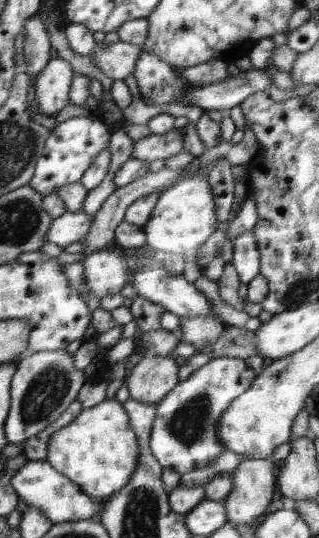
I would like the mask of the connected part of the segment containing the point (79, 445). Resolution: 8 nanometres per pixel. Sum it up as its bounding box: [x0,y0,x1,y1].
[46,398,141,499]

